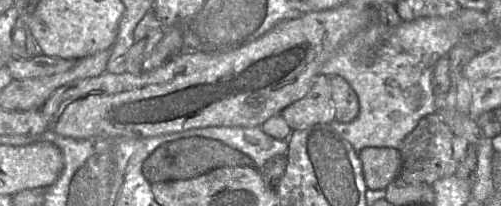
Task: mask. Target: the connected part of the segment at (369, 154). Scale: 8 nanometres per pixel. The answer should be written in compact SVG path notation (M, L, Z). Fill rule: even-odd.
M365 147L358 151L363 175L369 189L381 190L399 177L402 157L398 148Z

